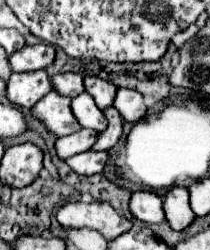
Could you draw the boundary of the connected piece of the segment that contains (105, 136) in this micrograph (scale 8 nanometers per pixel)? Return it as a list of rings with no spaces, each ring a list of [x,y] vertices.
[[[108,107],[104,109],[104,115],[108,119],[108,127],[100,133],[100,139],[96,139],[94,143],[94,151],[106,151],[110,147],[116,145],[116,141],[120,139],[122,135],[122,119],[120,119],[120,113],[114,109],[114,107]]]

